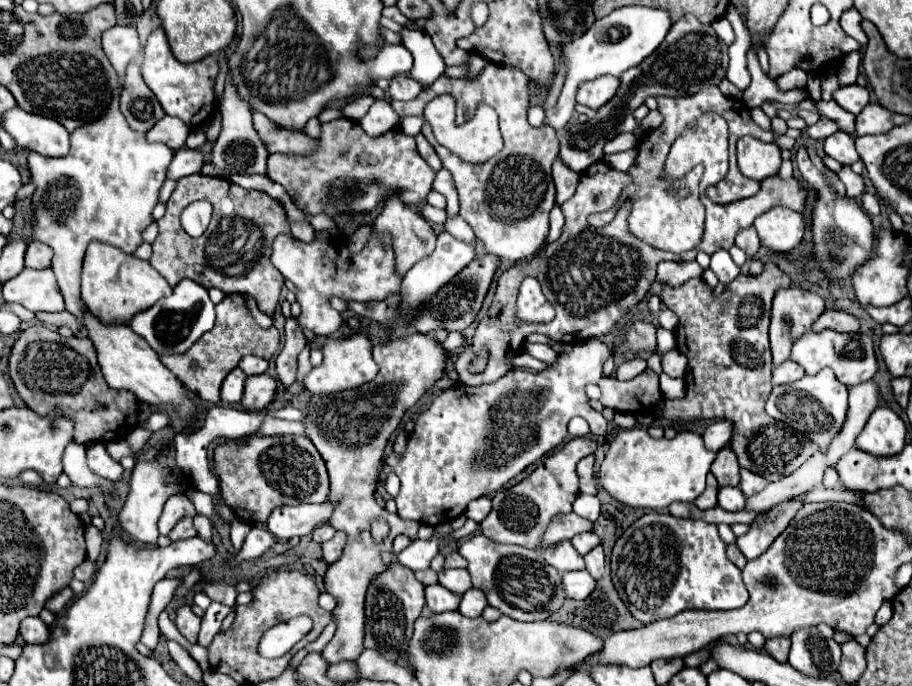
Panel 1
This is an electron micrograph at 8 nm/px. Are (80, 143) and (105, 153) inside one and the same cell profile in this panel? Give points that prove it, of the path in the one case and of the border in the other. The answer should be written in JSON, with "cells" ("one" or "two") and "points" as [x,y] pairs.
{"cells":"one","points":[[93,145]]}

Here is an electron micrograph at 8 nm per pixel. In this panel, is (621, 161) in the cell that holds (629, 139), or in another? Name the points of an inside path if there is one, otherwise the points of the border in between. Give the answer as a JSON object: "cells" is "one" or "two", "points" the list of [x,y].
{"cells":"two","points":[[604,156],[610,156],[611,154],[616,154],[617,152],[622,152],[625,150],[636,149]]}

